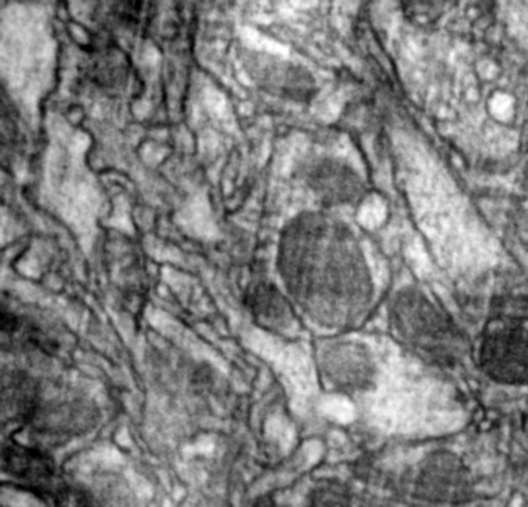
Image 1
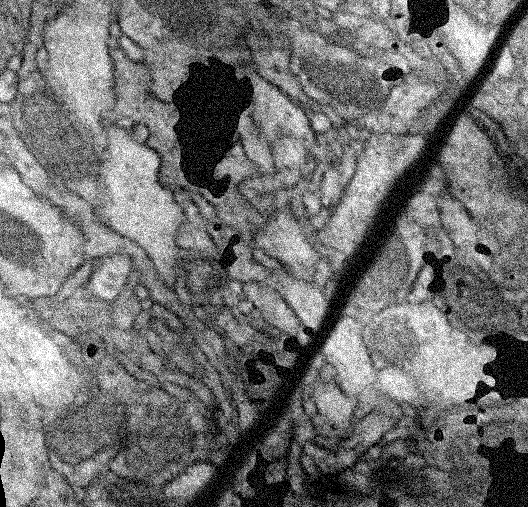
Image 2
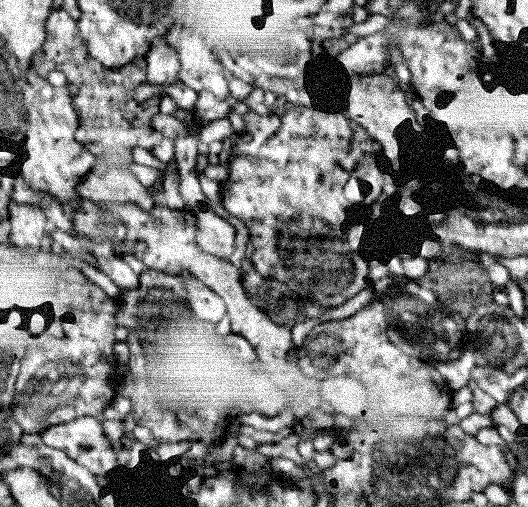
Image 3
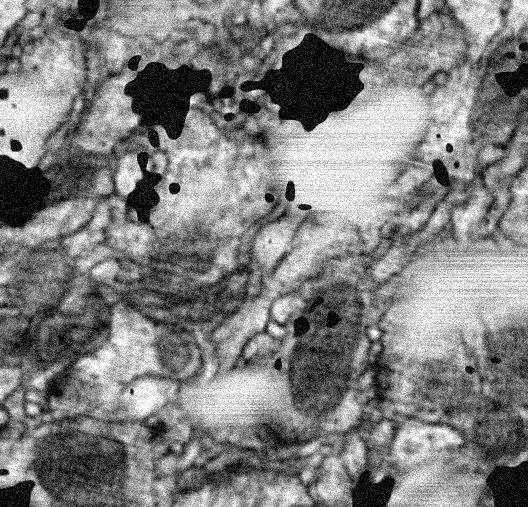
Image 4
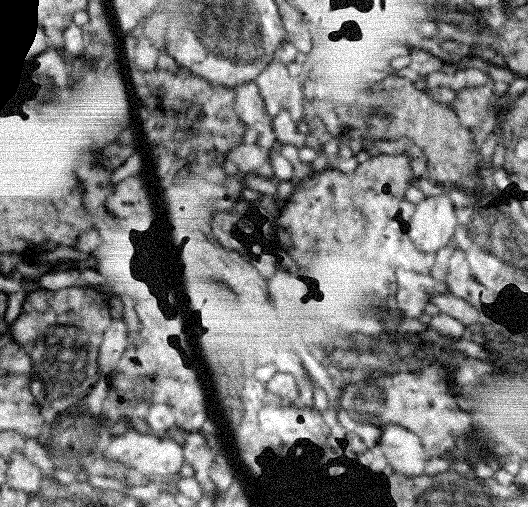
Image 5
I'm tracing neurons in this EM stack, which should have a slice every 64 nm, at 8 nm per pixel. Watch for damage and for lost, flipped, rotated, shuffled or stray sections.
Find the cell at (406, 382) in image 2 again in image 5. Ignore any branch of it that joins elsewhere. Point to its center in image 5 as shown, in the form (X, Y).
(406, 454)

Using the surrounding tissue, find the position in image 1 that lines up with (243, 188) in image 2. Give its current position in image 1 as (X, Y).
(163, 168)

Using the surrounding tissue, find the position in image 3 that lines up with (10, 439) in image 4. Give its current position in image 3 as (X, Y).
(486, 438)

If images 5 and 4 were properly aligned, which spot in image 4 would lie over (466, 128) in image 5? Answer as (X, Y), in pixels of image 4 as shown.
(113, 75)

